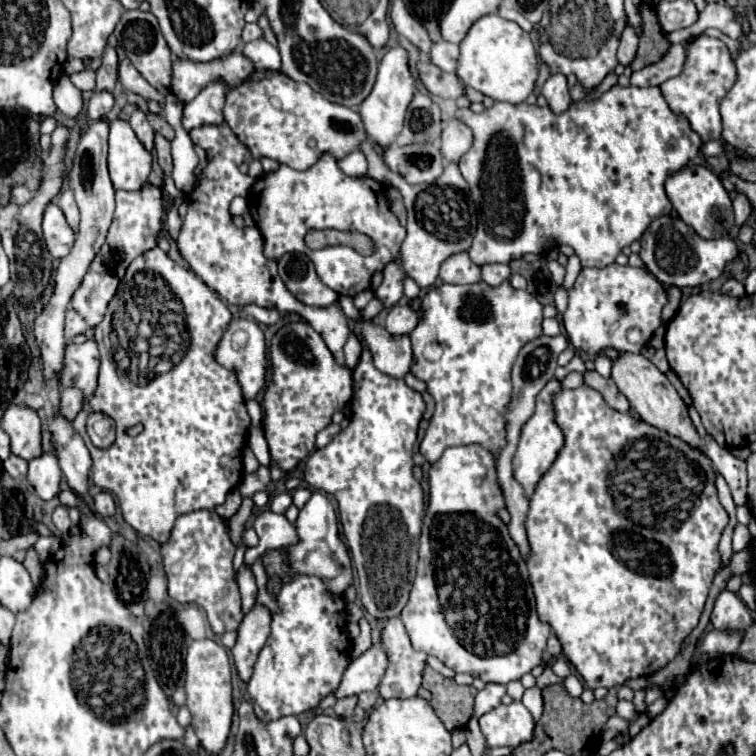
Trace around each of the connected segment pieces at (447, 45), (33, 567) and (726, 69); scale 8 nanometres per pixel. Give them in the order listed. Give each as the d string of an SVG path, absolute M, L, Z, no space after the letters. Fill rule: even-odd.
M440 40L440 42L432 44L430 62L436 64L438 68L442 68L444 72L456 72L458 56L460 56L458 44L452 44L452 42L446 42L446 40Z
M30 548L30 550L28 550L26 560L24 560L24 568L30 572L32 582L34 582L34 586L38 588L38 586L40 586L40 582L42 582L42 578L44 578L44 568L42 568L42 564L38 562L38 556L36 556L34 548Z
M706 34L694 38L688 46L688 58L684 64L684 70L662 82L662 94L666 98L666 102L670 104L670 108L676 114L684 114L690 120L692 130L704 140L718 140L722 134L722 124L720 124L720 112L718 106L722 102L722 98L726 96L726 92L732 88L736 80L736 68L734 68L734 60L728 52L728 46L718 40L718 38L710 38Z

